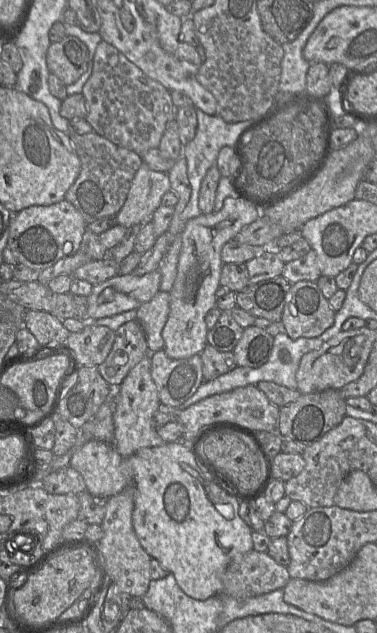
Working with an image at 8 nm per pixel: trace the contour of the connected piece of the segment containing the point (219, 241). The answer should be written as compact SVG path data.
M227 197L221 210L201 214L188 220L182 232L182 245L177 275L169 292L169 313L162 330L164 353L171 359L185 359L198 355L207 345L207 312L216 307L217 290L221 286L223 266L221 250L245 226L261 216L261 209L238 197Z

